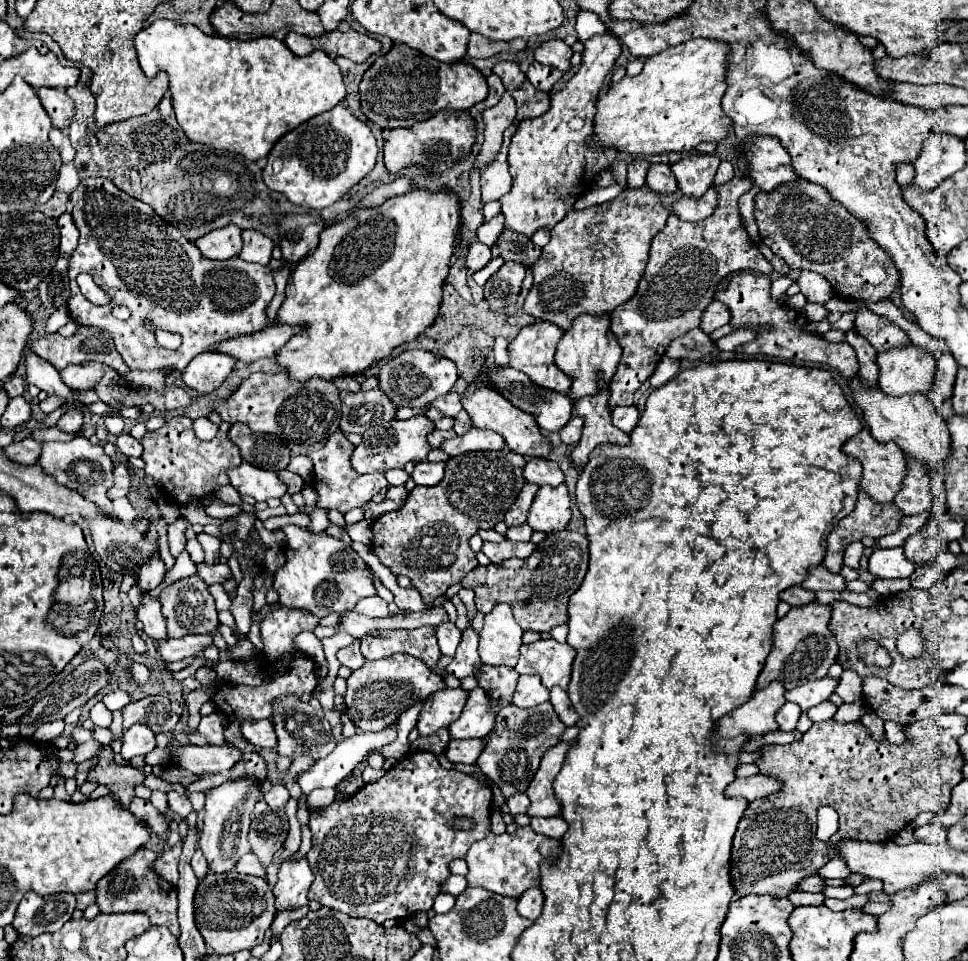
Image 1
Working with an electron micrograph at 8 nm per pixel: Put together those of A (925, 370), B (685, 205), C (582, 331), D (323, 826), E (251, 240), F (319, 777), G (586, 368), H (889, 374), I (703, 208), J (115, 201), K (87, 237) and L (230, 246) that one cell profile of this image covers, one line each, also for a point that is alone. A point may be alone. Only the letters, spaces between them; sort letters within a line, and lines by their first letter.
A H
B I
C G
D
E
F
J K
L

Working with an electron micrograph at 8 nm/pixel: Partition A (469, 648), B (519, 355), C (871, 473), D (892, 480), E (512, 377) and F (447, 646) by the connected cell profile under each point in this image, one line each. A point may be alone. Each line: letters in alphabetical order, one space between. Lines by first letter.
A
B
C D
E
F

